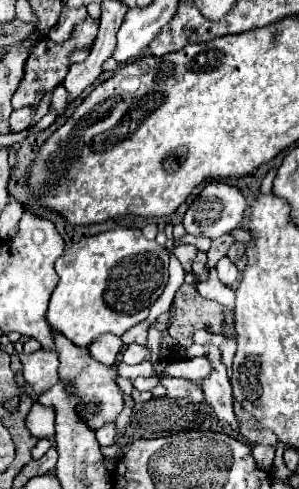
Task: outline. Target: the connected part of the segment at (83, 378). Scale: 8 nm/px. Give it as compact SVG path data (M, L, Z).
M56 334L54 338L56 342L56 352L58 352L58 358L60 358L60 368L58 368L58 374L60 374L60 380L66 382L66 392L70 396L76 396L80 398L78 406L76 406L76 414L78 418L90 426L90 430L100 430L100 426L104 424L110 424L116 420L116 416L122 412L124 408L124 398L122 398L122 390L118 388L116 384L116 378L118 378L118 364L112 364L112 366L106 366L106 364L100 364L98 360L94 360L88 352L88 348L78 348L74 346L70 340L62 338L62 334Z

